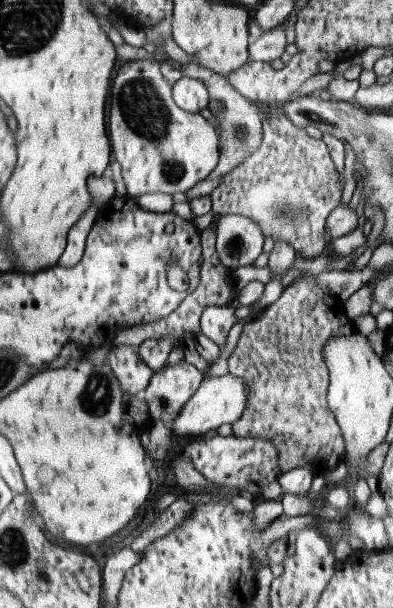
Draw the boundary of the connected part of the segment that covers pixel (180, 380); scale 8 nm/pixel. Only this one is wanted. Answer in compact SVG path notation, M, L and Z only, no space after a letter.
M184 359L154 372L144 389L150 421L160 420L167 428L172 428L180 410L196 393L202 380L203 372Z

